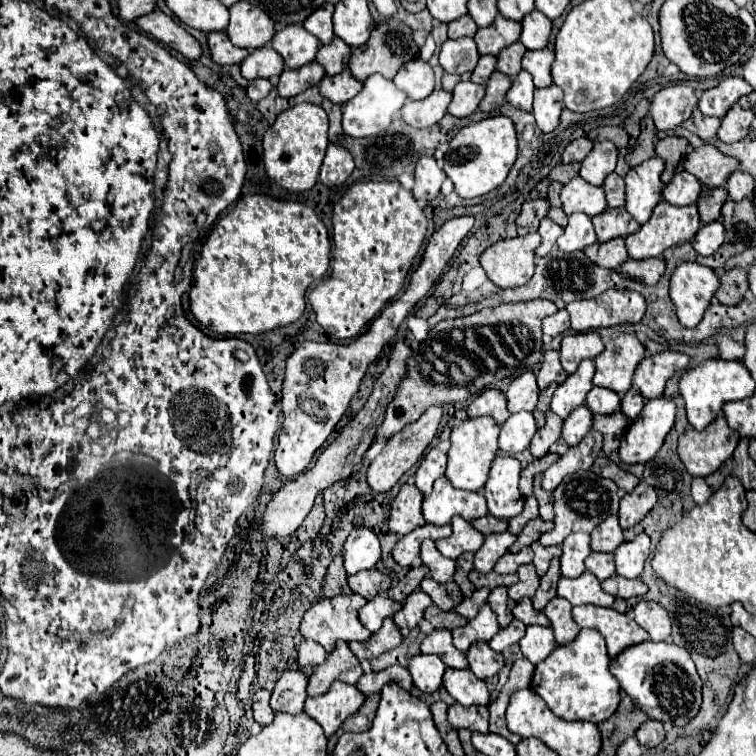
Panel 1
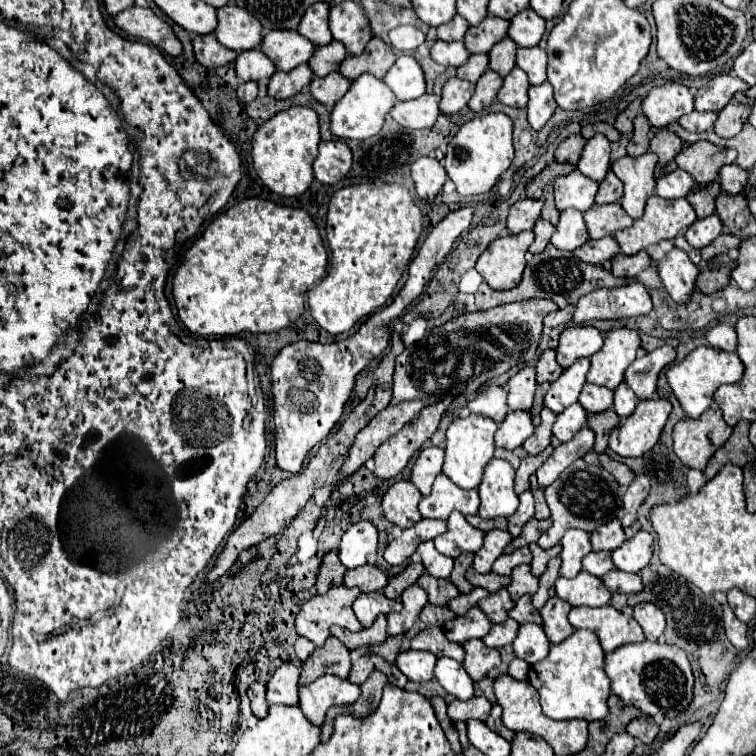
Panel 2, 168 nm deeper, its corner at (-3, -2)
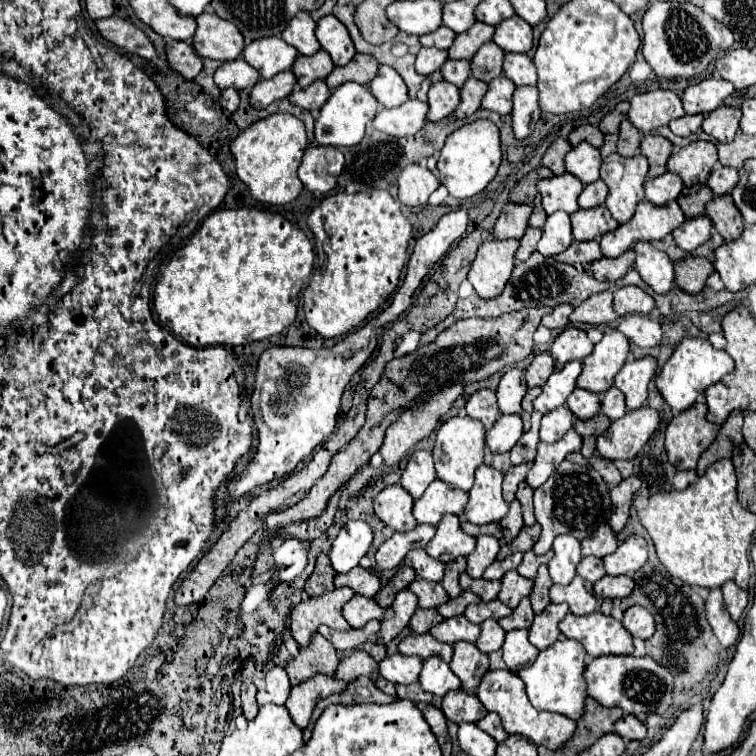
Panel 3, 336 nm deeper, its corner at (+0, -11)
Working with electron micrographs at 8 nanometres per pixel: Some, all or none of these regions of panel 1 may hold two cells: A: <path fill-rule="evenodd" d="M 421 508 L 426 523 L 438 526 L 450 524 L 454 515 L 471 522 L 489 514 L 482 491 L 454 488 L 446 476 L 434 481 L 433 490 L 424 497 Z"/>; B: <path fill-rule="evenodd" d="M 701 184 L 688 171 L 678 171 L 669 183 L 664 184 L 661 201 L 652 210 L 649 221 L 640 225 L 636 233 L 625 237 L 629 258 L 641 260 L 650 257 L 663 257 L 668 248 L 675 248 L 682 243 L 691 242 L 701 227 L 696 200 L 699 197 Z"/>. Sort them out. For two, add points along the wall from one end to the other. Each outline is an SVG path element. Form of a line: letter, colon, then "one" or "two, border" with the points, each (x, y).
A: one
B: two, border (663, 198), (677, 205), (694, 204)

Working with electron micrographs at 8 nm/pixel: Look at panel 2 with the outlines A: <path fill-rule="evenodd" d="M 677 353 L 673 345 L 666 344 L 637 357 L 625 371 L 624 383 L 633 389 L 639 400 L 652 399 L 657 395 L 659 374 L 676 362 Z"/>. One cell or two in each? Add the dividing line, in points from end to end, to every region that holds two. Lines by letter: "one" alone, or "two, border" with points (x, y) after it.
A: one

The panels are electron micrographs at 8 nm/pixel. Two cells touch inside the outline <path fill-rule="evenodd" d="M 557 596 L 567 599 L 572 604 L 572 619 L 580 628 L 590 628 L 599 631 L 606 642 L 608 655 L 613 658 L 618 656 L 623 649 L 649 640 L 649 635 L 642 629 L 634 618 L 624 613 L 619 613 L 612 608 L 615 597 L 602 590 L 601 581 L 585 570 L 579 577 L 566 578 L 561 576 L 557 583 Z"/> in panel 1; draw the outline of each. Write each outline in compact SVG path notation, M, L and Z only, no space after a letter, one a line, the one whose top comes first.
M585 570L579 577L561 576L557 583L557 596L570 601L572 606L592 604L612 608L615 597L602 590L601 581Z
M585 604L573 606L571 613L578 627L599 631L611 658L618 656L627 647L649 640L647 631L634 618L613 608Z

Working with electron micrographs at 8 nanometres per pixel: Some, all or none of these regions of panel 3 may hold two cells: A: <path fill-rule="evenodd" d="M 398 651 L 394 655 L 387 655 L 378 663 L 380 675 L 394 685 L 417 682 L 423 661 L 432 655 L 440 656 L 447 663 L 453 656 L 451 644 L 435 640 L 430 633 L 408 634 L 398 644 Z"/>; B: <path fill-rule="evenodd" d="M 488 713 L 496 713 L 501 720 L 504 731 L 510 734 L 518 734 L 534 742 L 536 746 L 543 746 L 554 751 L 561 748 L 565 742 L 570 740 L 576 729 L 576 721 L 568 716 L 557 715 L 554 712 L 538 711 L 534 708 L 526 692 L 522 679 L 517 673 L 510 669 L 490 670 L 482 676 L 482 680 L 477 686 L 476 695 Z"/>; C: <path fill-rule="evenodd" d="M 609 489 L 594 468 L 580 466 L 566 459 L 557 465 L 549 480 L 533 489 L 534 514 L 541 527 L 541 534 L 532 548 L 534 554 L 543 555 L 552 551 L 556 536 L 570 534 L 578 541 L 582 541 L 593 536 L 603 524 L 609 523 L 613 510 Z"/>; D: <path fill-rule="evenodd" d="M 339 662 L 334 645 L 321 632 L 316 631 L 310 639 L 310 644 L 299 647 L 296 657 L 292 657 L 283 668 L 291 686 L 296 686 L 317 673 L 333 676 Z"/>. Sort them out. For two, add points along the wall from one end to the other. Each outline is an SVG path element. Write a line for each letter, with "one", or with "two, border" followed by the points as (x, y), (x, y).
A: two, border (399, 651), (405, 655), (413, 654), (422, 661)
B: one
C: one
D: one

